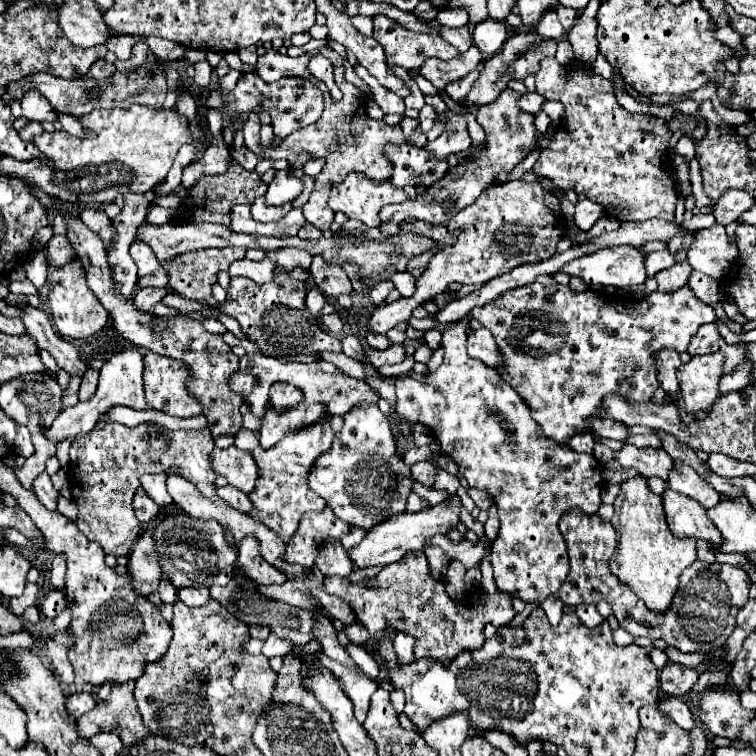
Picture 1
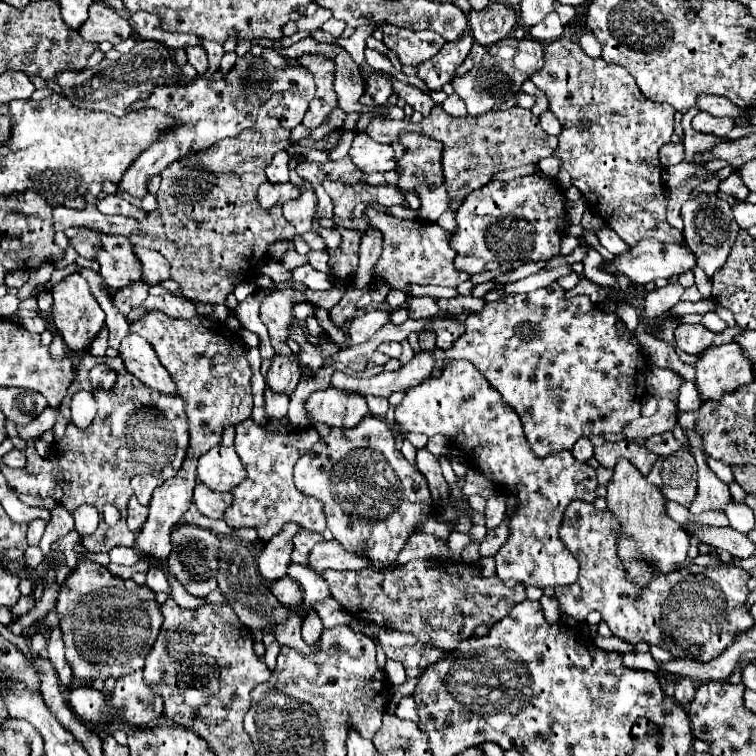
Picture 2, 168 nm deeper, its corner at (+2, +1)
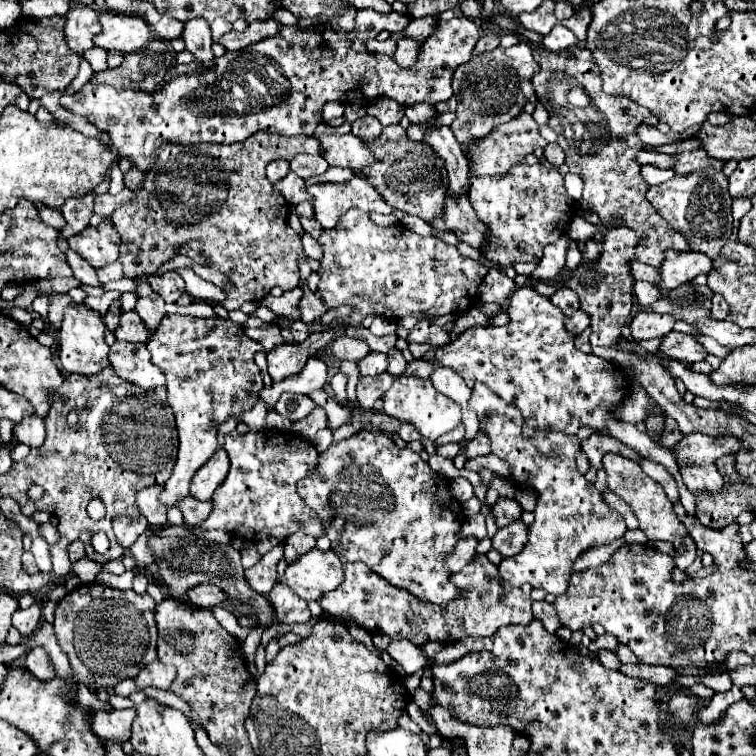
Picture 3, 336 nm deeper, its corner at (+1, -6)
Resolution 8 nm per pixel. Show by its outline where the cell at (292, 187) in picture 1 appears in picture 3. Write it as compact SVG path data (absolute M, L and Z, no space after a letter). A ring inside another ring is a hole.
M271 161L271 163L267 165L267 179L269 179L271 183L283 179L287 173L289 173L289 163L287 163L287 161Z

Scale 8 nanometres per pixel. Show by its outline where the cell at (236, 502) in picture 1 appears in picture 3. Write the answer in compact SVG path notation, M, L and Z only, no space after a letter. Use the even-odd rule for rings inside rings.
M187 497L183 499L183 503L177 505L185 517L185 523L187 525L201 525L207 515L211 513L211 507L213 507L213 501L197 501L195 497Z

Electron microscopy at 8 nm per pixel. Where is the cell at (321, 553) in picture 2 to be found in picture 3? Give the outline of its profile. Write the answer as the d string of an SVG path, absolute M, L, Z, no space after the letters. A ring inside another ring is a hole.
M315 547L287 565L279 581L289 585L305 601L319 601L323 593L343 583L343 563L335 551L321 551Z

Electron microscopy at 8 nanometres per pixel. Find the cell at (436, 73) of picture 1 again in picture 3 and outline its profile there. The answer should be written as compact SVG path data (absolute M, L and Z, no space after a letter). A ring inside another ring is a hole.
M361 9L357 11L355 33L335 33L325 25L315 25L305 31L283 27L275 37L267 37L243 51L227 51L223 57L217 57L215 71L173 77L155 95L113 91L107 85L87 83L73 97L63 97L61 105L87 117L101 131L107 131L117 153L145 175L155 167L157 149L163 143L231 145L257 131L313 135L321 107L327 101L349 103L355 99L373 101L377 97L389 97L403 107L419 101L447 101L453 95L451 77L455 69L471 59L471 51L479 41L479 27L473 19L453 17L441 21L439 29L422 43L419 61L413 69L399 67L387 55L369 51L357 53L351 49L355 39L369 41L381 31L402 31L406 20L409 20L406 14L396 11L379 13L375 9Z

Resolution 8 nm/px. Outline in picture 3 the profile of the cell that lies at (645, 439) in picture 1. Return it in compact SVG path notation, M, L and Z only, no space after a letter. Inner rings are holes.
M687 435L671 451L679 465L705 467L709 463L715 463L721 455L733 453L737 449L737 439L707 439L707 435Z

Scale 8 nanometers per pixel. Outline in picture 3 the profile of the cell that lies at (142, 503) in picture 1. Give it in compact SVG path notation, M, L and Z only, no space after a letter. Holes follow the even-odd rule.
M139 515L139 517L135 517L135 519L131 519L131 517L117 517L117 519L113 521L113 533L115 533L117 541L119 541L125 549L129 549L129 547L135 543L135 539L149 527L149 521L143 519L143 517L145 517L145 515Z

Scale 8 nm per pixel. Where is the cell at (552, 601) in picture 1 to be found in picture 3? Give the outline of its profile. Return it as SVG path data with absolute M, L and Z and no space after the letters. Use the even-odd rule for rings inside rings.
M535 601L535 603L533 603L533 615L535 615L539 621L543 621L545 629L547 629L549 633L555 633L555 631L561 627L559 617L557 617L557 613L555 613L555 607L553 607L551 603L547 603L547 601Z

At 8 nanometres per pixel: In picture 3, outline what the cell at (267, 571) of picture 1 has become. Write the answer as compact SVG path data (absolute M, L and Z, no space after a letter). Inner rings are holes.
M279 581L269 593L269 601L275 609L275 617L279 623L305 623L311 619L307 601Z

